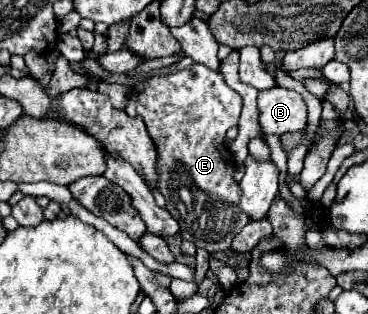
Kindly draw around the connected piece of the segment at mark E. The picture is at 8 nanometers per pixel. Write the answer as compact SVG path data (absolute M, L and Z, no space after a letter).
M192 65L192 67L182 69L182 71L176 71L176 73L172 73L172 75L152 77L152 79L148 79L148 81L136 85L136 87L132 89L130 101L128 101L128 105L126 105L124 111L126 111L130 117L140 115L140 117L144 119L144 123L146 123L146 129L148 129L150 137L156 141L156 149L158 149L158 155L160 155L160 157L158 157L158 175L160 175L160 179L158 179L158 191L166 197L166 203L168 203L166 209L168 209L170 215L178 221L182 239L192 241L198 249L206 249L206 251L212 253L212 255L214 255L214 253L220 253L220 251L226 251L226 249L230 247L234 235L240 233L240 229L250 221L248 215L244 215L244 211L240 211L240 189L238 189L238 183L234 181L234 165L236 165L236 163L234 163L234 155L228 151L228 147L224 147L224 135L226 135L226 131L228 131L230 127L236 127L236 125L238 125L240 111L242 111L242 97L240 97L234 89L230 89L230 87L226 85L226 81L224 81L224 77L222 77L220 73L216 73L216 71L212 71L212 69L204 67L204 65Z

